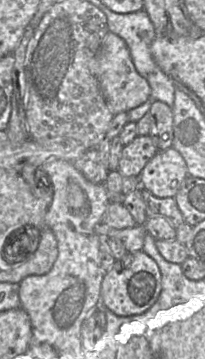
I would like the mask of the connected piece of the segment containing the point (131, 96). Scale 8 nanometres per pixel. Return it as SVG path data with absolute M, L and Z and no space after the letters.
M108 32L103 39L93 59L93 73L98 79L106 104L114 115L127 113L150 98L151 89L148 82L137 72L126 43L116 34Z

